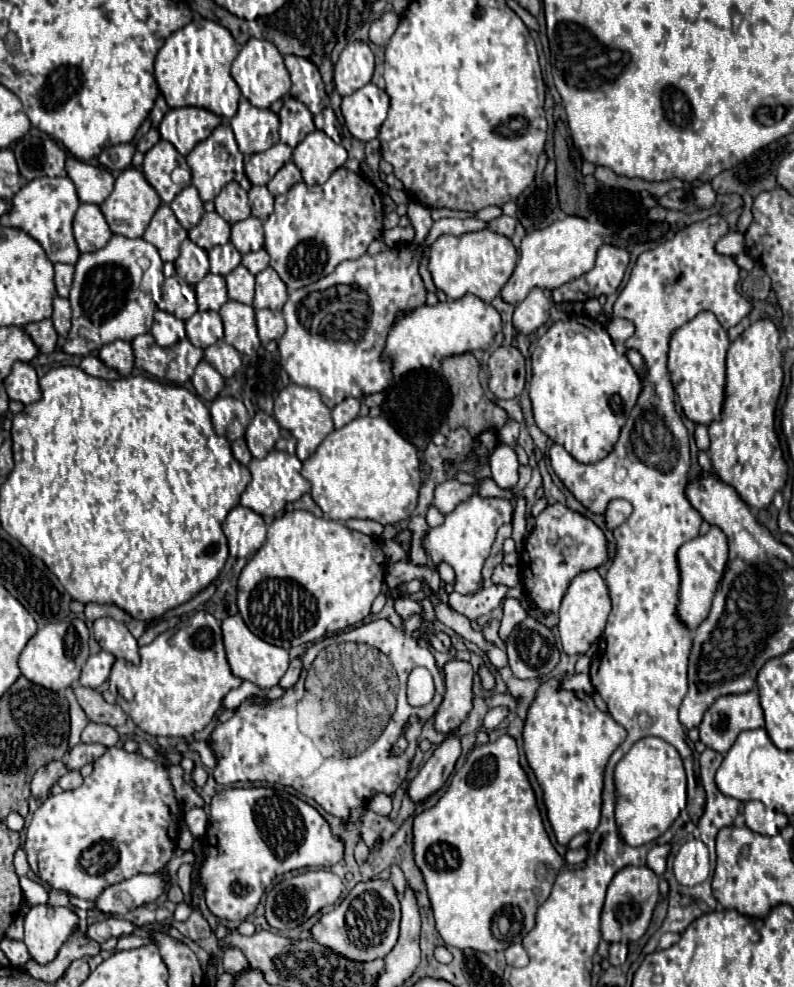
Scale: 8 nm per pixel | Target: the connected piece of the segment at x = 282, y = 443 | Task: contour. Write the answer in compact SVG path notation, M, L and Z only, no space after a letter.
M281 430L281 438L277 440L275 448L277 448L277 450L283 450L283 452L287 452L288 454L295 455L296 443L296 439L291 436L287 430Z

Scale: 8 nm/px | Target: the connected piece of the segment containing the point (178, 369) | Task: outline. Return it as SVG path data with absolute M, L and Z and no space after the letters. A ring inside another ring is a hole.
M143 334L133 340L133 352L139 370L173 384L185 384L191 380L195 366L203 360L203 350L193 346L187 338L169 348L159 348L151 334Z

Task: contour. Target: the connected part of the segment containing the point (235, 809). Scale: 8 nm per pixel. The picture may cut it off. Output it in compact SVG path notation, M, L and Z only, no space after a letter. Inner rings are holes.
M223 788L209 804L209 826L203 836L205 858L199 868L199 884L203 886L203 896L207 908L223 920L241 922L255 912L265 888L275 876L307 866L333 866L343 858L343 842L337 840L325 818L307 802L297 796L275 790L275 788ZM241 886L241 892L233 888Z

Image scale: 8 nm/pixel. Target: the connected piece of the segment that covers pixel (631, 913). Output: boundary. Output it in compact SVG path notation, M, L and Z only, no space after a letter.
M625 866L613 876L607 888L607 900L603 906L603 922L605 922L603 930L609 930L607 926L613 918L623 928L623 934L627 940L631 942L639 940L651 922L651 914L657 902L659 902L659 884L657 884L655 872L651 872L651 868L647 866Z

